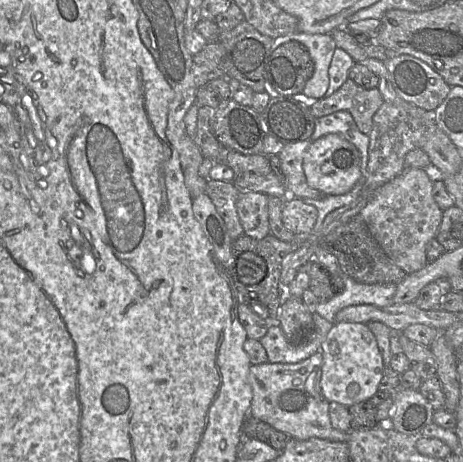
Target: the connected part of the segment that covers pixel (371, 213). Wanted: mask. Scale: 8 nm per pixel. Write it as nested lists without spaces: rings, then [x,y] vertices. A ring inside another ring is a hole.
[[[405,168],[399,176],[377,189],[360,212],[373,238],[406,274],[416,272],[428,263],[426,245],[436,237],[442,214],[433,198],[433,174],[421,168]]]

